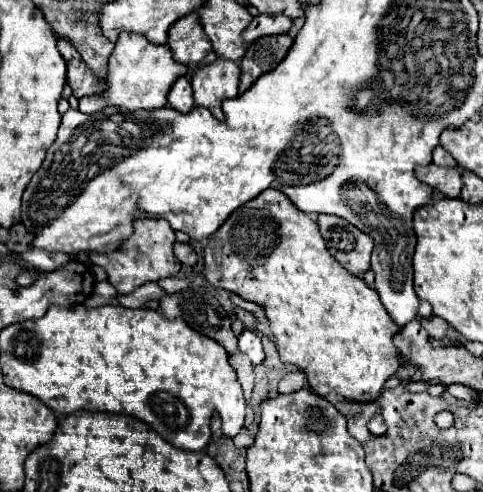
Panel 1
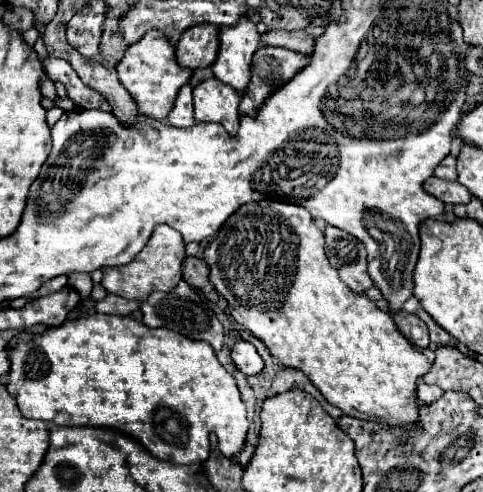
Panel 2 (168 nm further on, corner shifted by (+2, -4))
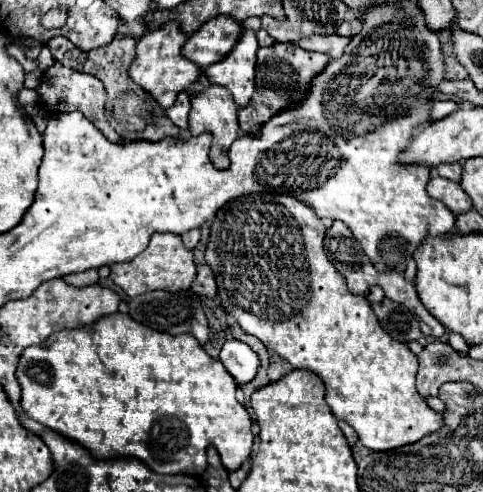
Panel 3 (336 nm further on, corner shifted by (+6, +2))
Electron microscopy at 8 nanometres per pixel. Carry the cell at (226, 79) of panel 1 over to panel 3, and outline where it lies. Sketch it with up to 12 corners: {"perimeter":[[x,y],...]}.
{"perimeter":[[222,86],[192,98],[190,132],[212,134],[214,168],[230,166],[242,136],[238,106]]}

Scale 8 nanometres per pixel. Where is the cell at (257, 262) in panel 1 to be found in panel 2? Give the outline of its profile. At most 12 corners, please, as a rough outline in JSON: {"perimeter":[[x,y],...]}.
{"perimeter":[[308,210],[206,246],[232,318],[344,414],[418,422],[426,356],[328,264]]}

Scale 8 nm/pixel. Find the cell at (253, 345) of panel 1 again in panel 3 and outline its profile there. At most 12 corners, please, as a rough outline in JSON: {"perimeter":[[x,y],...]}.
{"perimeter":[[226,340],[220,362],[238,386],[258,370],[256,352]]}

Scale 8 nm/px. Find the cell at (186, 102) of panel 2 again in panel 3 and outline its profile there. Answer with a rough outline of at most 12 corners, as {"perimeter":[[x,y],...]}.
{"perimeter":[[186,92],[166,110],[168,118],[180,128],[188,128],[190,98]]}

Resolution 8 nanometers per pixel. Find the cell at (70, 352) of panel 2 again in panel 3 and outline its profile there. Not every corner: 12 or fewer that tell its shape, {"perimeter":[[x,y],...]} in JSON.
{"perimeter":[[110,314],[24,350],[22,408],[92,458],[228,472],[254,436],[190,334]]}

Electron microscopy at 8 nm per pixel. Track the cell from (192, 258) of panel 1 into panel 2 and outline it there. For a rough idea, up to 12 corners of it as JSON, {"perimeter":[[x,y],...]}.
{"perimeter":[[186,256],[182,264],[184,280],[200,288],[212,302],[218,300],[208,266],[196,256]]}

